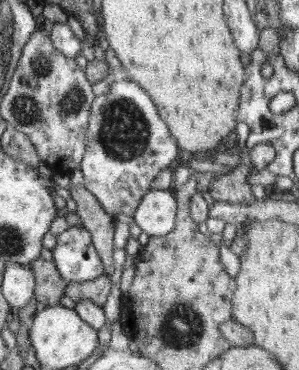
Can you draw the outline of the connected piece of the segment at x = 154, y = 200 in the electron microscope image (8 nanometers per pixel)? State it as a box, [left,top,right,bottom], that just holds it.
[134,189,178,237]

